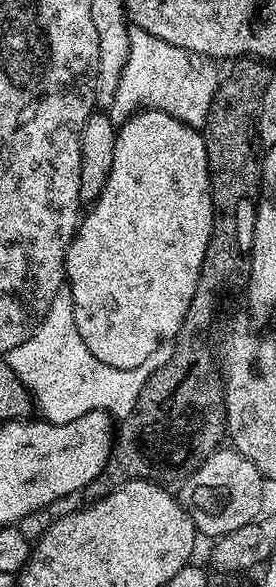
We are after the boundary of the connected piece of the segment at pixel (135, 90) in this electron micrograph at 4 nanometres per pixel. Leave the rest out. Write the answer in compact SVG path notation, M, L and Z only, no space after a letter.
M133 27L129 33L127 65L123 65L123 73L119 77L119 89L115 89L113 104L107 109L107 114L113 123L120 125L128 121L132 115L137 114L139 109L152 109L165 111L189 127L204 128L213 95L217 92L219 82L217 67L218 64L207 55L192 55L190 51L179 49L167 41L159 41L159 37L151 37L151 33Z

